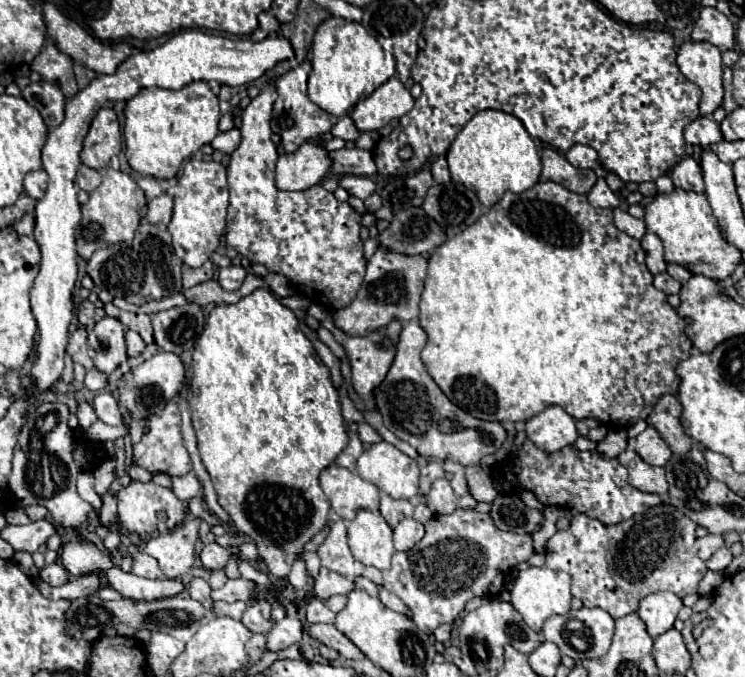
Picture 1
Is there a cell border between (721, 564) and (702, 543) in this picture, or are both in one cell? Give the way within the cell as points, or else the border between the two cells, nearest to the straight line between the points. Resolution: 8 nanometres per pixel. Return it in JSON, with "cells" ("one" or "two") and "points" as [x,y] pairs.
{"cells":"two","points":[[706,562],[720,547],[725,547],[727,544]]}

